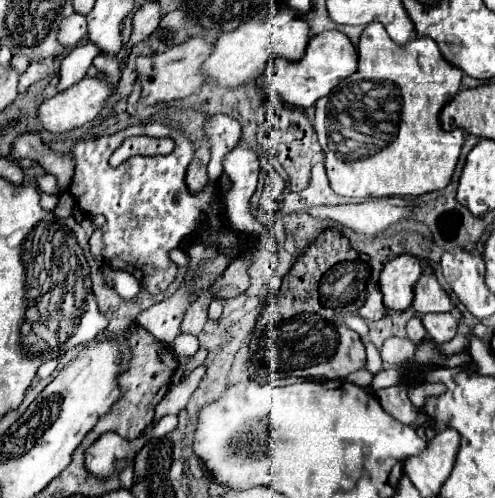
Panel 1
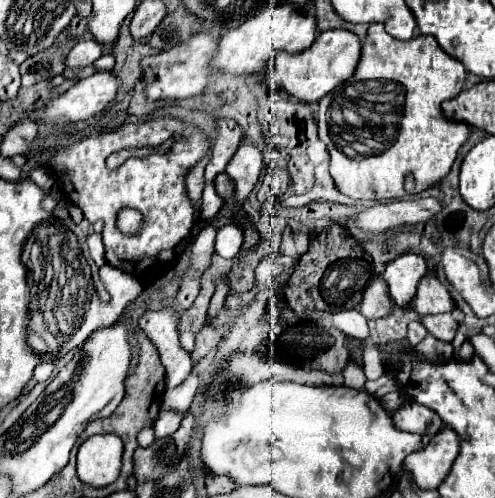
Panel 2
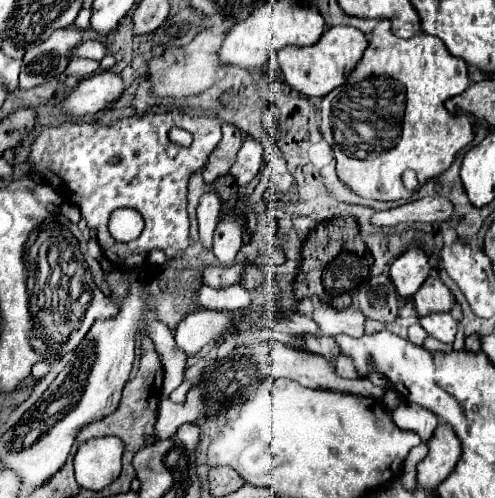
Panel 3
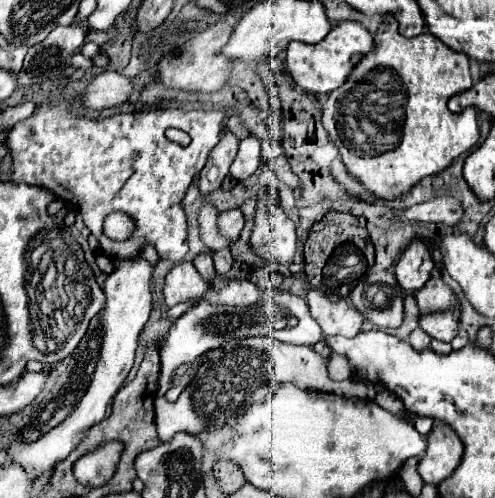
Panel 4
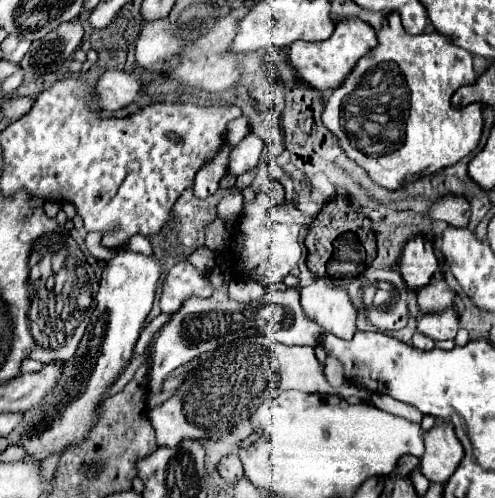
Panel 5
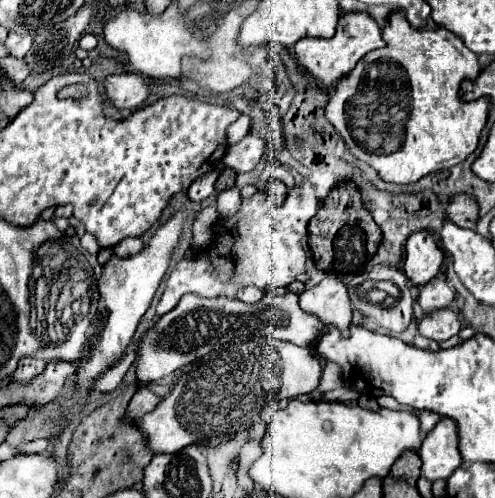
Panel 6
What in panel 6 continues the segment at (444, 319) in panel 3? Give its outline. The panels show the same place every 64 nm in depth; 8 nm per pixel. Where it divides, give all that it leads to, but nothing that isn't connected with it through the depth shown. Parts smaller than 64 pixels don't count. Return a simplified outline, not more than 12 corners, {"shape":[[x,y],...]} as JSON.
{"shape":[[450,308],[430,312],[418,324],[420,334],[436,342],[462,328]]}

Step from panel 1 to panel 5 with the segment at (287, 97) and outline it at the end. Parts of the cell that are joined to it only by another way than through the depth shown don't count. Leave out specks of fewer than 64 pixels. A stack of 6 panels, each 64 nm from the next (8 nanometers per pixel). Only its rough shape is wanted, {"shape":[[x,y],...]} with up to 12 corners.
{"shape":[[360,18],[340,20],[332,38],[292,44],[288,58],[306,84],[338,88],[378,46]]}

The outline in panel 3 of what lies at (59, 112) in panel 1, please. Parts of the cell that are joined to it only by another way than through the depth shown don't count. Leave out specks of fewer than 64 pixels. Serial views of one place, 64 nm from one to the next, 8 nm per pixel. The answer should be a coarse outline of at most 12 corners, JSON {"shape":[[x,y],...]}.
{"shape":[[106,70],[82,80],[64,100],[64,112],[94,114],[124,92]]}

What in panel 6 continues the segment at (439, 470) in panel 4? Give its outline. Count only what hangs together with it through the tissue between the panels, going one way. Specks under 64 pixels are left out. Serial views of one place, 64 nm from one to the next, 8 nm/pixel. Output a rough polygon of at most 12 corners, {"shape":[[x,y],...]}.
{"shape":[[440,418],[420,446],[430,482],[460,464],[458,426]]}

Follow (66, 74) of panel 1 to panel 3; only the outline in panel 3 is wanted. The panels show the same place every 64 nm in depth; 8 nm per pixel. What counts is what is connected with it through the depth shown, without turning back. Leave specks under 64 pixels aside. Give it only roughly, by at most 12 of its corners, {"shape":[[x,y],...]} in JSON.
{"shape":[[84,40],[74,56],[102,60],[106,48],[102,42]]}

